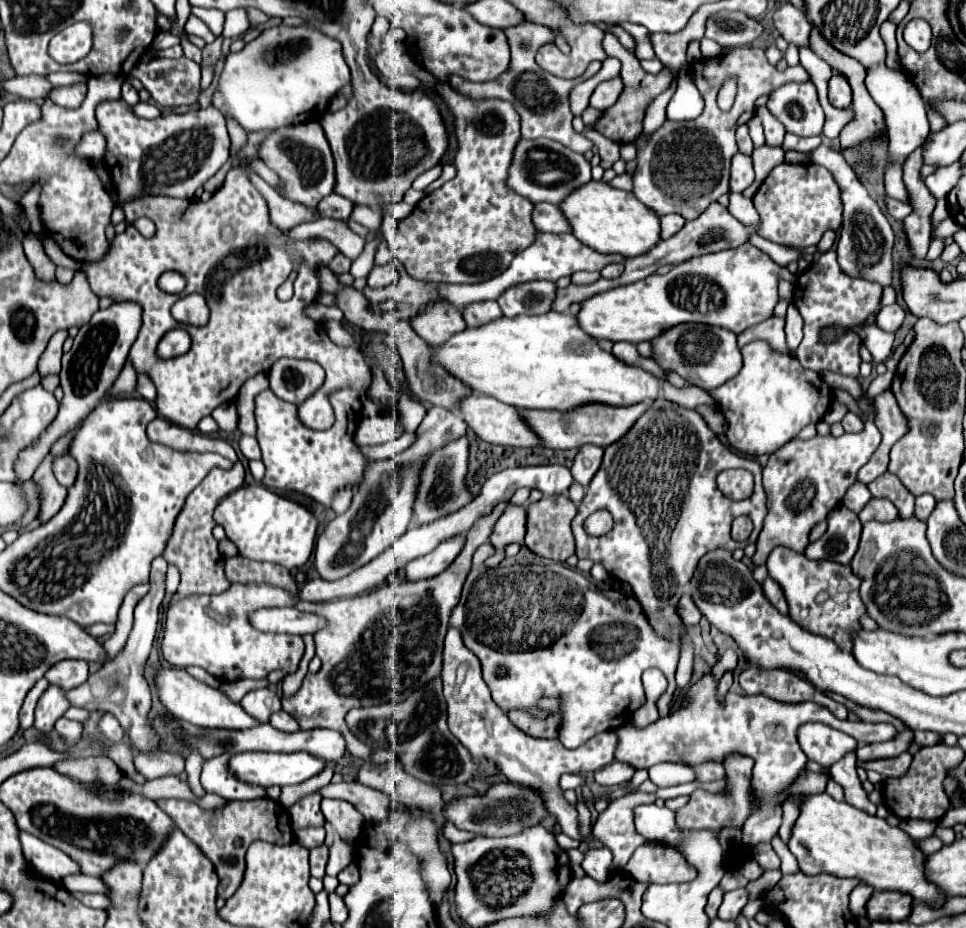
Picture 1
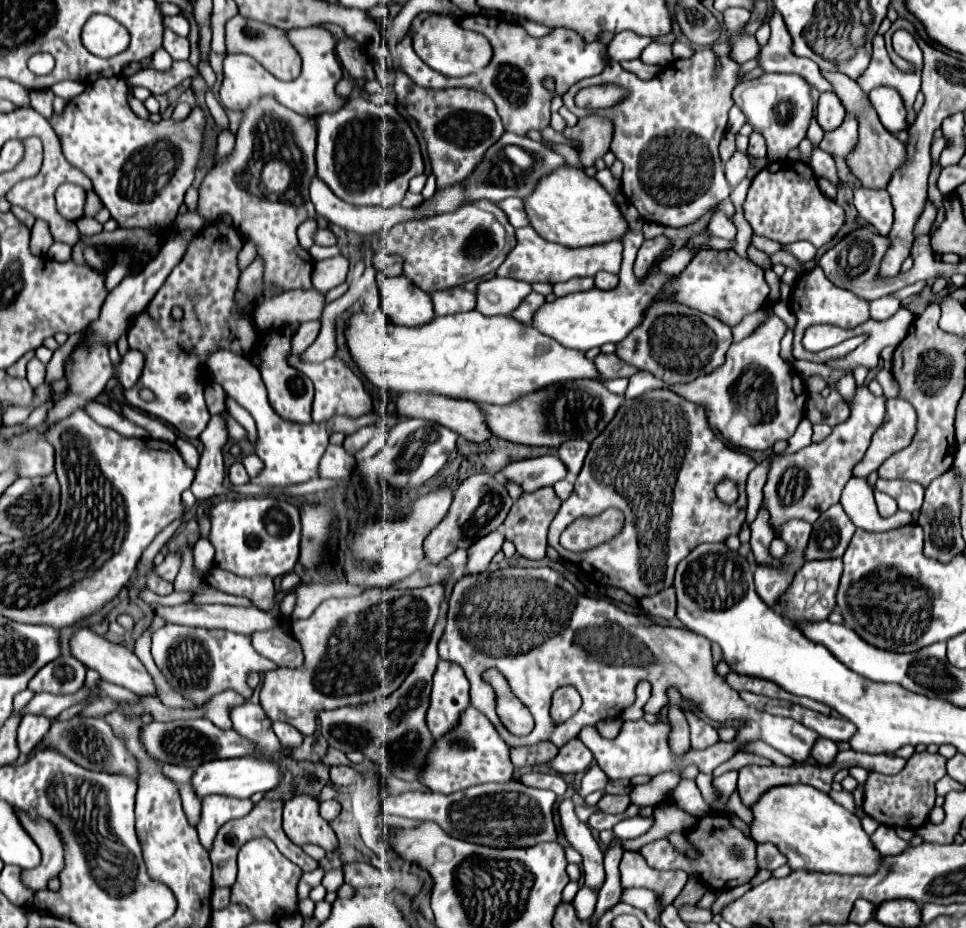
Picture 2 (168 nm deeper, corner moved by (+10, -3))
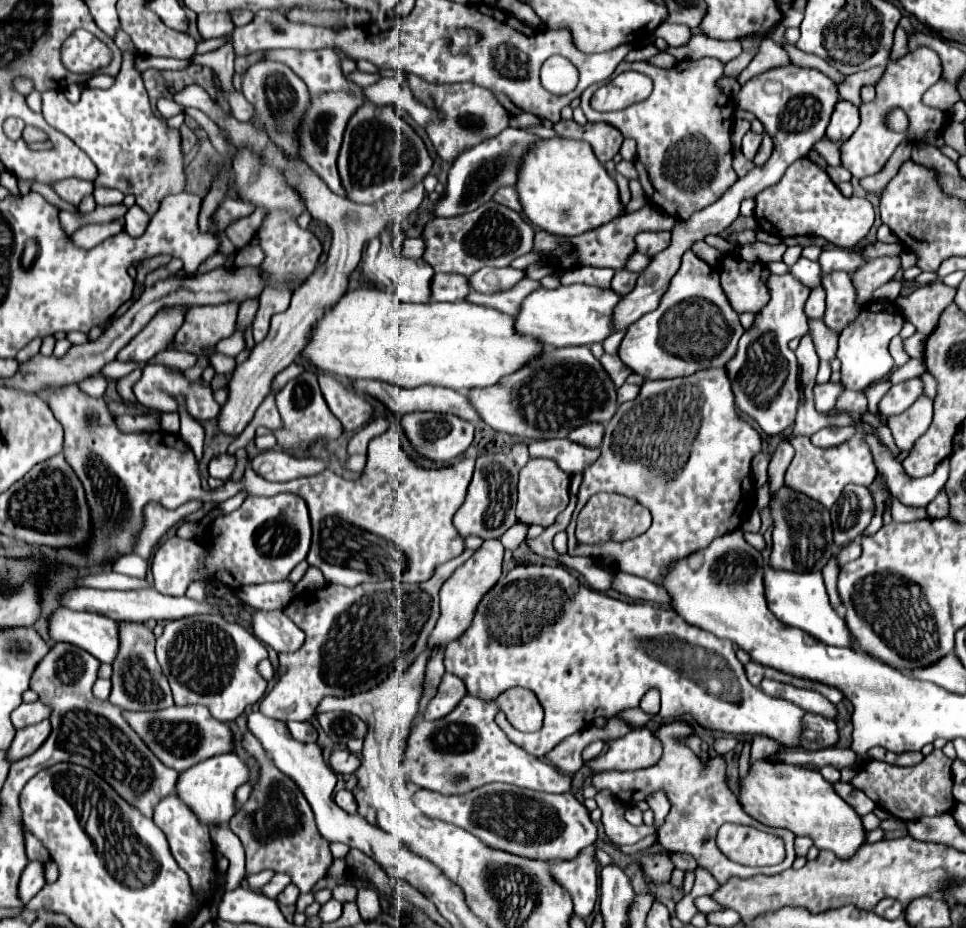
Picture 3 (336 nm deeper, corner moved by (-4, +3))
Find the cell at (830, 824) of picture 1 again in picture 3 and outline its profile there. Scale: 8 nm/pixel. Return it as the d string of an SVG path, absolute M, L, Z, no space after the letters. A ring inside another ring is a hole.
M770 759L752 761L748 775L738 779L738 801L742 809L756 821L770 827L786 827L794 835L810 837L818 849L834 851L840 859L848 859L864 843L864 829L854 809L842 801L832 785L814 769L776 763Z

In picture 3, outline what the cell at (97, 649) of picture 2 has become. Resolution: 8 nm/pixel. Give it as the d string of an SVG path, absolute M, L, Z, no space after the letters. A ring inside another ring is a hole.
M60 607L48 617L48 635L88 651L100 663L112 663L118 653L118 625L102 615Z

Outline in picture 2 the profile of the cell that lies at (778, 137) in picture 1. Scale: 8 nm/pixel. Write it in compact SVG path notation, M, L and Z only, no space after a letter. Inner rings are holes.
M754 131L754 133L750 135L750 147L748 147L748 153L750 153L752 157L756 157L756 159L766 157L766 143L764 143L764 137L762 137L758 131Z

